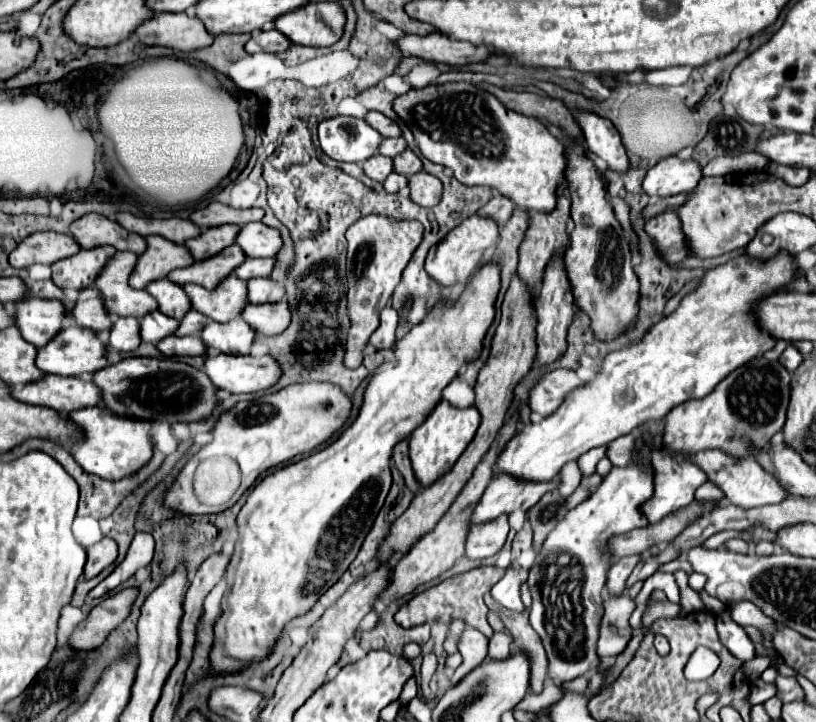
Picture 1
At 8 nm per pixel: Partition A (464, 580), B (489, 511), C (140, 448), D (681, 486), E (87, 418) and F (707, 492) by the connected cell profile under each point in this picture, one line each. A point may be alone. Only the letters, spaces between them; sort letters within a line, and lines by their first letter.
A
B
C E
D
F

